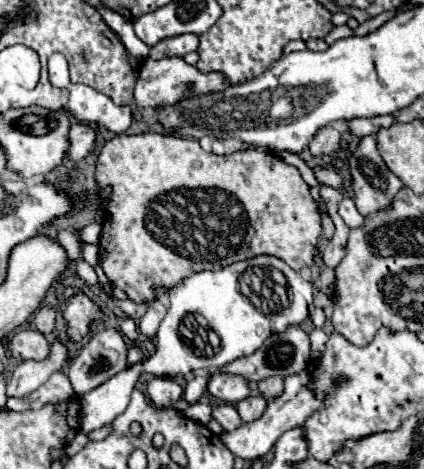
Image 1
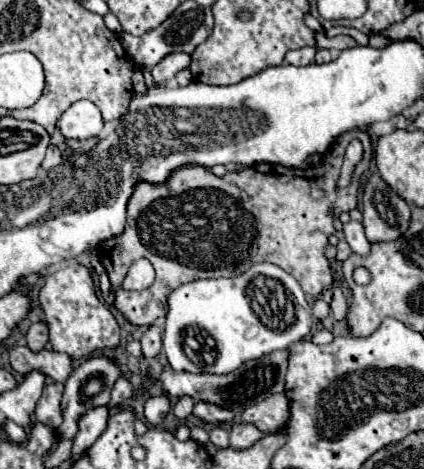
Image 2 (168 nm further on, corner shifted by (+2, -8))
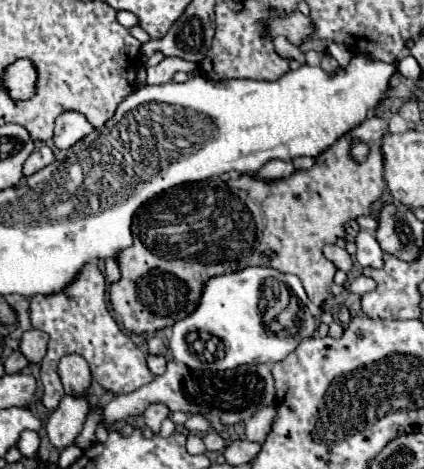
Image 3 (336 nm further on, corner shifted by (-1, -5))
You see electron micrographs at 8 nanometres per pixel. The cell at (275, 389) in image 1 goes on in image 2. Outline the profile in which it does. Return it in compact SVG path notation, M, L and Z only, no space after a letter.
M273 394L249 408L241 414L241 420L247 424L257 424L261 432L281 430L289 422L289 400L285 394Z

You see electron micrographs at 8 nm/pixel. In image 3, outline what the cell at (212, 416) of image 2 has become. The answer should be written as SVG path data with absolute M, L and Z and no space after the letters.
M188 417L188 421L184 423L184 427L190 431L190 433L206 433L210 429L210 423L204 419L204 417Z

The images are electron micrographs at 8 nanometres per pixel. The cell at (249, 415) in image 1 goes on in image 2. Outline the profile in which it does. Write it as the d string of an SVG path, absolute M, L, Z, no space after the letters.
M233 424L231 428L231 448L237 448L237 450L243 450L243 448L249 448L251 444L255 444L259 438L263 436L263 432L255 426L255 424Z

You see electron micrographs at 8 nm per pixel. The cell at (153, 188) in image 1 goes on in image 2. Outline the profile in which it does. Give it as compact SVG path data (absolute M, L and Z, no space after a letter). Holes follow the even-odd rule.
M351 130L335 140L329 156L325 156L325 164L319 168L297 170L279 164L257 164L245 170L227 172L219 178L199 164L187 164L175 168L163 184L137 182L127 202L125 230L97 248L97 256L109 274L111 288L117 292L115 308L123 312L131 324L149 326L159 316L167 314L167 296L185 282L199 278L239 276L257 262L281 266L301 284L305 294L311 298L319 296L323 288L331 288L333 284L329 260L323 254L327 238L335 234L333 216L329 216L329 210L335 208L335 214L341 214L357 206L359 176L369 168L369 162L369 136L361 130ZM353 138L361 140L365 148L363 160L355 166L351 184L347 188L337 188L345 148ZM257 170L261 178L261 190L257 190L261 192L259 200L249 194L249 184L257 180ZM225 192L229 196L227 200ZM225 220L229 220L229 224L237 224L237 228L257 230L229 230L225 228ZM139 258L147 258L153 264L157 278L147 290L127 292L121 288L121 282L129 266Z

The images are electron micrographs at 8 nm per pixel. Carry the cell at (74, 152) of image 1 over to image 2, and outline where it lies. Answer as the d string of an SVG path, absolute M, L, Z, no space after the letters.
M51 144L51 146L47 148L47 156L45 156L45 160L43 160L43 168L45 168L45 170L51 170L51 168L59 166L61 162L63 162L63 150Z

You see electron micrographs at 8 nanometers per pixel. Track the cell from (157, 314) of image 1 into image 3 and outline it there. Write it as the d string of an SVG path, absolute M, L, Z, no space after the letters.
M152 335L152 337L148 339L148 351L150 351L152 355L168 355L166 341L164 341L162 337L158 337L158 335Z

